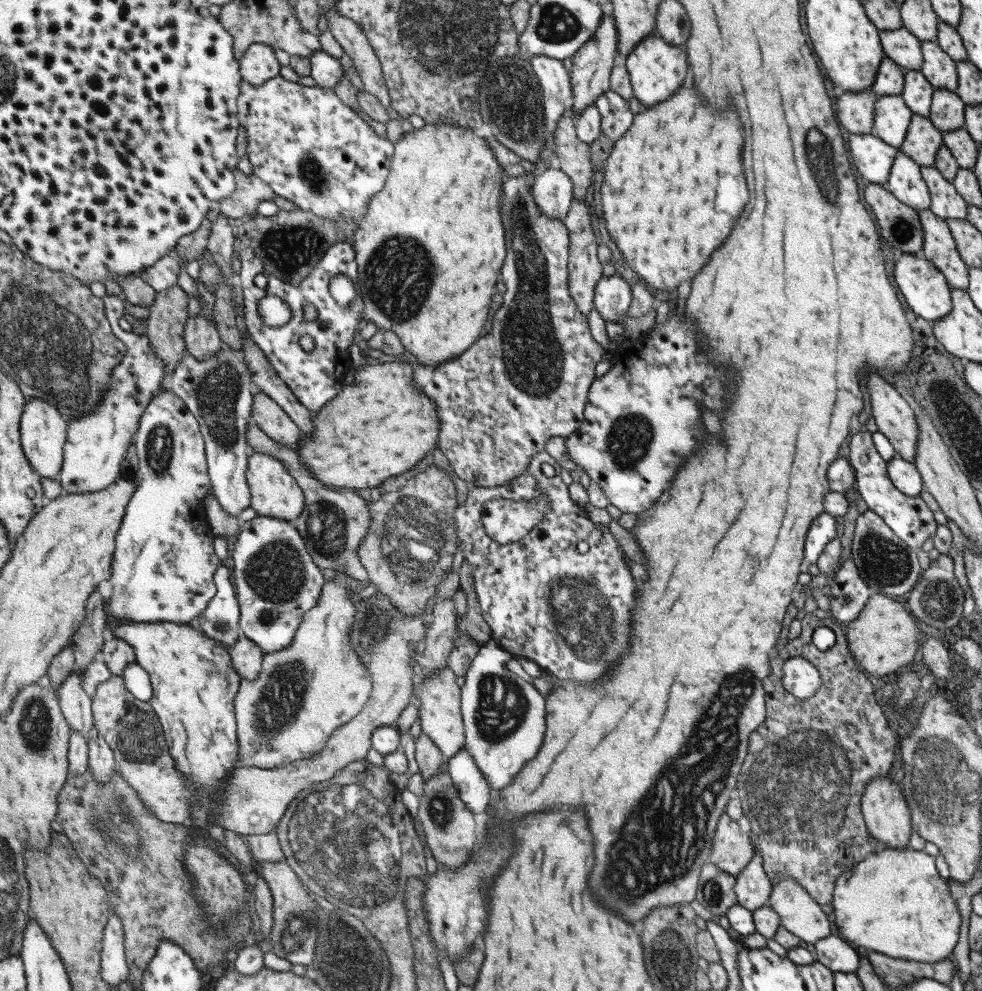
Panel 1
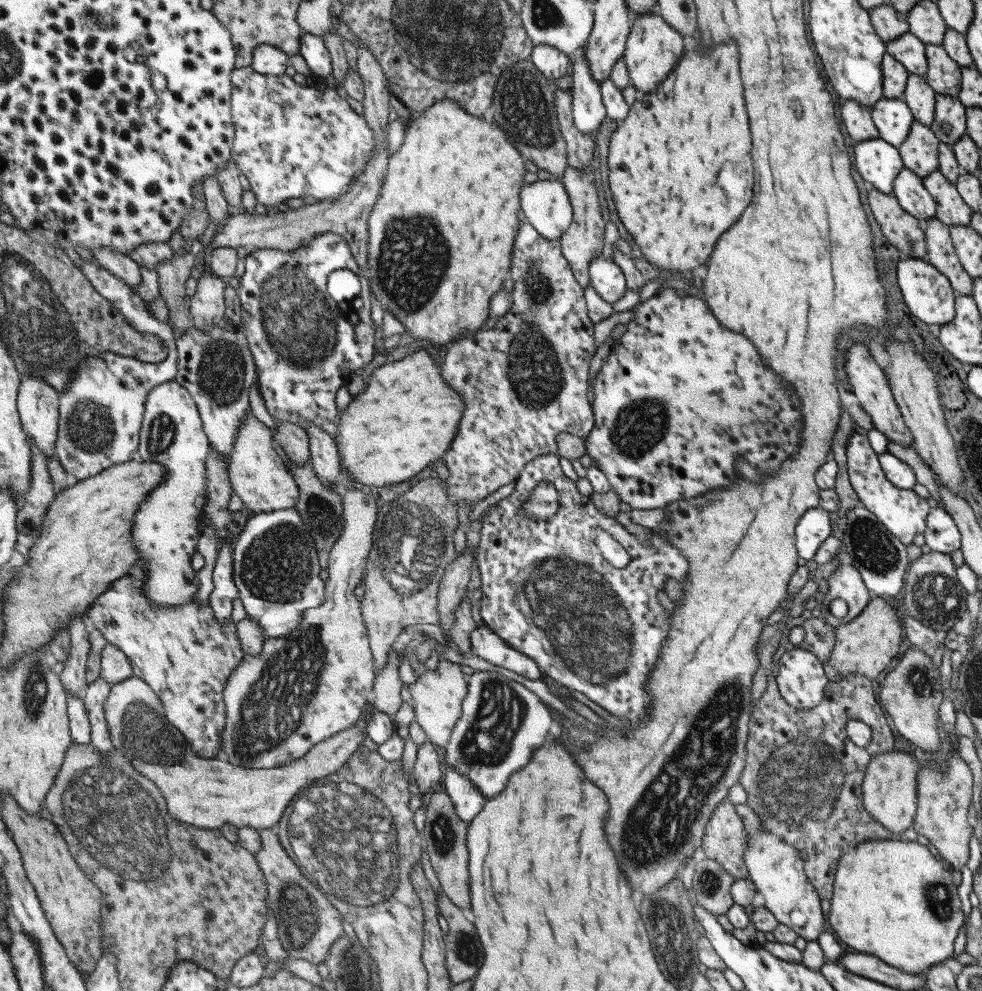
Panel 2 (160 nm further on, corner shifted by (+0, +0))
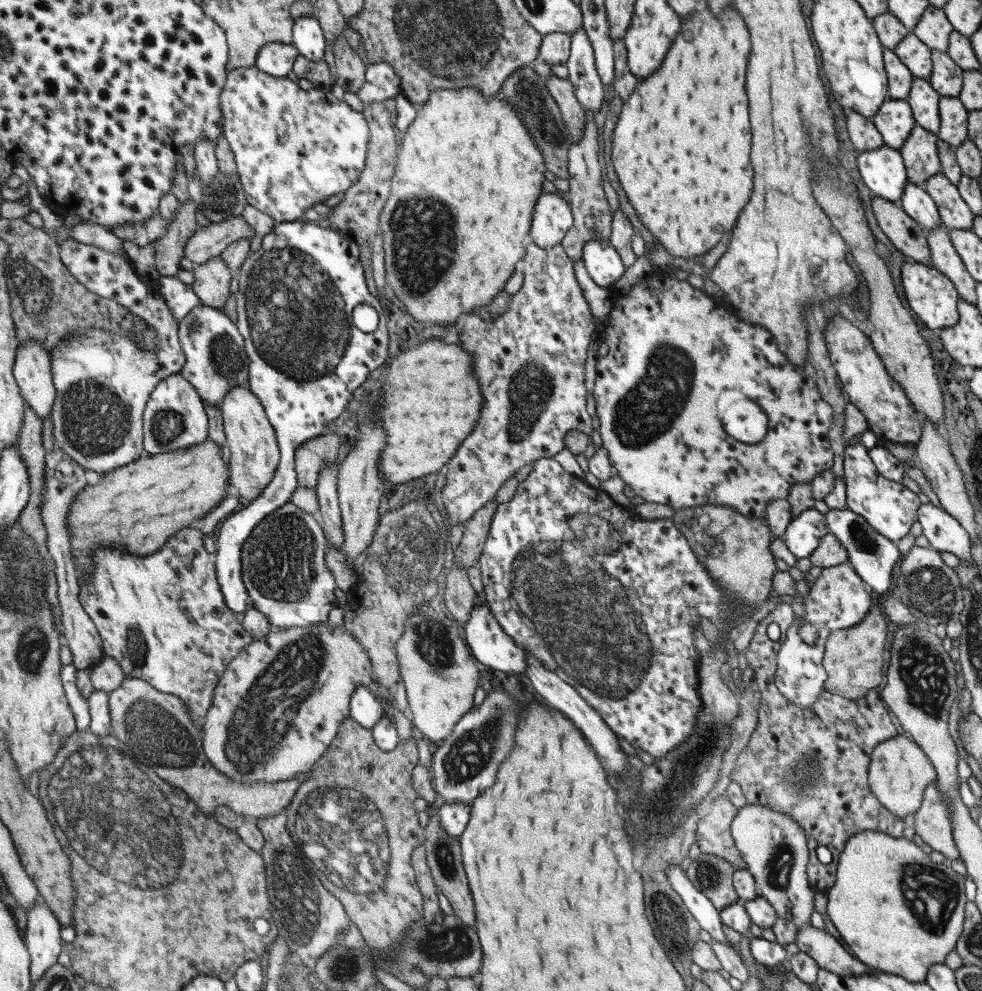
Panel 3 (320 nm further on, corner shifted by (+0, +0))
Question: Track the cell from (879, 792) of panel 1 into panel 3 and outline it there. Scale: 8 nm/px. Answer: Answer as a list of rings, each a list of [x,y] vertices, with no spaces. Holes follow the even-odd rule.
[[[895,734],[890,739],[880,742],[870,754],[867,769],[867,782],[870,791],[889,813],[905,818],[913,814],[920,805],[922,792],[932,784],[936,774],[934,766],[925,756],[920,746],[907,735]]]

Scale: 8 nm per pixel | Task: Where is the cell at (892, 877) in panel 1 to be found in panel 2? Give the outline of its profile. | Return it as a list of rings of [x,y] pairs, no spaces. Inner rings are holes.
[[[871,839],[841,854],[834,873],[827,922],[834,936],[852,952],[872,954],[881,962],[907,974],[919,974],[950,958],[953,940],[962,925],[961,902],[956,887],[927,847],[917,841]]]

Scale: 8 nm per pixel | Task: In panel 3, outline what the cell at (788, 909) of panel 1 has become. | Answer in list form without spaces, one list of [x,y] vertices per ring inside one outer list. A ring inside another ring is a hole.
[[[745,804],[737,809],[736,815],[731,821],[730,835],[739,851],[739,856],[743,859],[743,868],[749,872],[755,882],[758,895],[773,907],[776,917],[789,920],[797,931],[801,926],[809,926],[815,890],[807,881],[808,846],[806,845],[806,834],[798,822],[791,818],[789,813],[774,811],[767,805]]]

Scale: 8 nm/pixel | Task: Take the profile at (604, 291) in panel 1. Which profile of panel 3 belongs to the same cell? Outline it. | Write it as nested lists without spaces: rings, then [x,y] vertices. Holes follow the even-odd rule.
[[[588,240],[583,245],[580,261],[591,280],[604,289],[613,285],[626,269],[617,251],[604,240]]]

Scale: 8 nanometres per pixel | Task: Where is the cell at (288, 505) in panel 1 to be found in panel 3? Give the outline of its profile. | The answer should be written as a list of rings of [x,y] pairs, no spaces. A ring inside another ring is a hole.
[[[247,386],[233,388],[224,399],[221,410],[230,453],[232,486],[238,497],[252,501],[259,498],[269,486],[280,465],[282,455],[276,428],[269,421],[260,398],[255,396]]]

